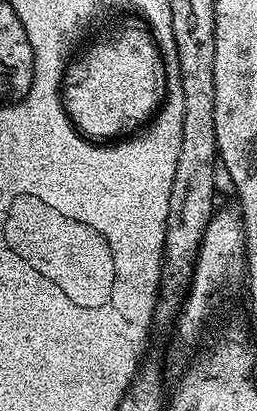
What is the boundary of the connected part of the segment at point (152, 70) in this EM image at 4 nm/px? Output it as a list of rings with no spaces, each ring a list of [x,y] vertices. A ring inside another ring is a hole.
[[[145,26],[130,27],[102,43],[106,51],[114,54],[114,67],[90,67],[86,59],[78,59],[69,64],[62,79],[62,106],[71,123],[85,138],[91,141],[118,141],[130,137],[145,128],[154,118],[162,100],[166,97],[166,70],[162,60],[162,50],[158,48],[153,35]]]

